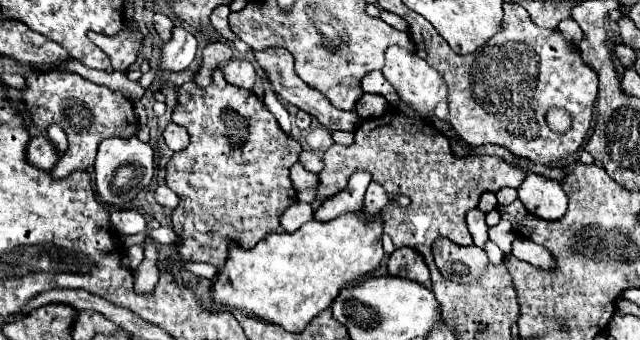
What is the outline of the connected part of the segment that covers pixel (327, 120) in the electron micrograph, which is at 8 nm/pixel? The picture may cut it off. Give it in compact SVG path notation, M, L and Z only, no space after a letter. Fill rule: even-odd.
M263 50L263 52L255 52L255 58L259 62L259 66L269 74L271 84L275 86L275 92L279 94L281 100L295 104L297 108L309 112L313 118L317 118L327 130L335 132L335 130L343 130L343 132L355 132L357 126L361 124L361 118L357 118L357 112L343 112L337 110L329 98L325 98L325 94L321 94L319 90L313 90L311 86L307 86L293 70L293 56L285 50Z

